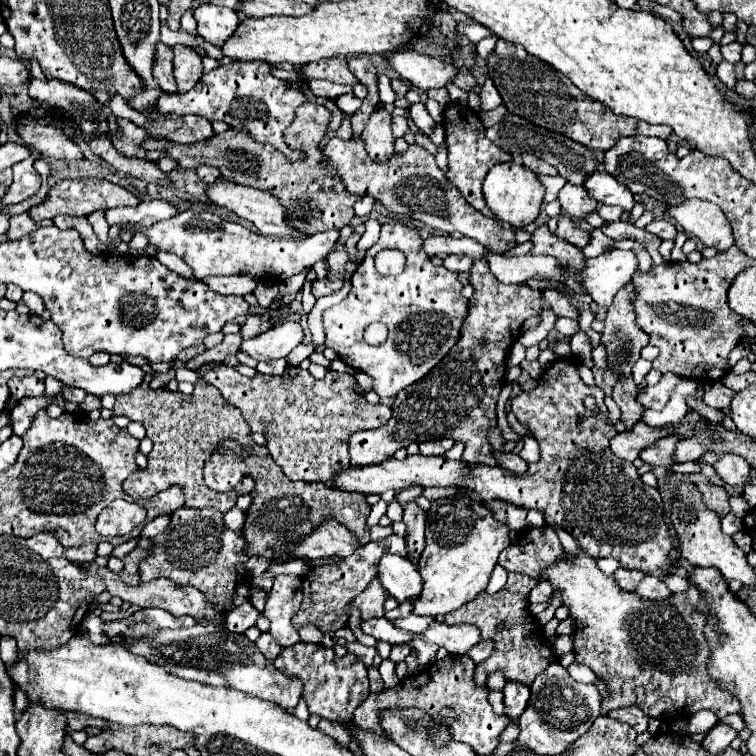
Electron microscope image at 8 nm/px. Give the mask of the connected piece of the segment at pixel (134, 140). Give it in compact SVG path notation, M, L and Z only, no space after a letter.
M114 114L108 116L108 126L111 131L111 141L116 149L120 149L128 157L148 159L146 149L142 147L148 133L142 127L134 125L128 119L116 117Z

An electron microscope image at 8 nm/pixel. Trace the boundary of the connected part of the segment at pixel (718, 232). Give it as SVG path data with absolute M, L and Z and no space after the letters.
M688 199L676 207L666 209L670 219L678 223L688 235L696 235L704 247L726 251L734 245L732 227L722 209L702 199Z

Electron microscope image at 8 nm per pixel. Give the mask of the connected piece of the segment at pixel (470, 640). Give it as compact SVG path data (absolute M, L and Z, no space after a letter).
M430 623L426 631L416 633L414 639L408 643L414 651L418 651L418 657L422 661L430 659L434 661L434 653L440 647L446 647L452 655L462 655L468 649L472 649L480 641L480 631L474 629L474 625L460 625L460 627L448 627L446 623Z

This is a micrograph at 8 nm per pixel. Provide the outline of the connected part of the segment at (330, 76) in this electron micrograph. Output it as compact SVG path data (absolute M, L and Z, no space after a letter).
M322 59L318 63L306 65L302 69L302 75L306 79L328 79L332 83L342 83L342 85L352 85L352 87L358 83L358 79L348 69L346 59Z

